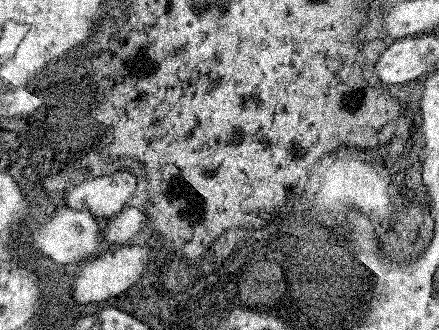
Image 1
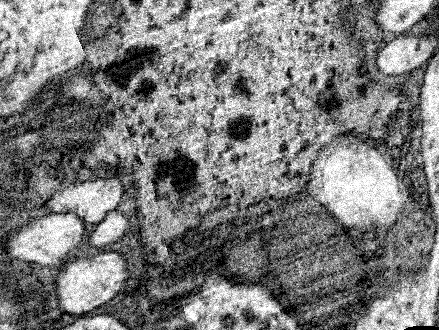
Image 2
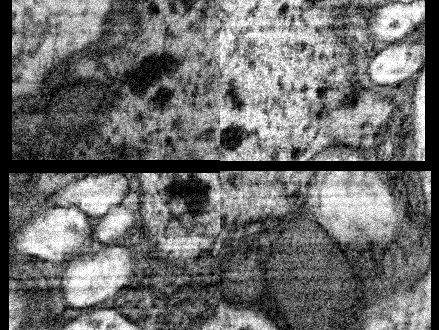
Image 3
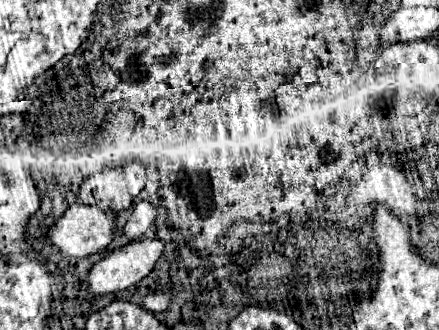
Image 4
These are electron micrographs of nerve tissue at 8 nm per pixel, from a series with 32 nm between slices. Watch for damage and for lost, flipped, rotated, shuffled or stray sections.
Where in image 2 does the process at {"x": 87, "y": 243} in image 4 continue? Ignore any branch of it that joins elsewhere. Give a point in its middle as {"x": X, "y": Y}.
{"x": 44, "y": 241}

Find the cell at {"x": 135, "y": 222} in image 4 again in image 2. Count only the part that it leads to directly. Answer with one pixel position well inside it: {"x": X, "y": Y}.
{"x": 109, "y": 230}

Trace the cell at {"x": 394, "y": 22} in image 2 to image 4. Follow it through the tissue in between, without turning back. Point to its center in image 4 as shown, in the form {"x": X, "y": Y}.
{"x": 406, "y": 25}

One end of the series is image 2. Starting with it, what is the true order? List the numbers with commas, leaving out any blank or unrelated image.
2, 3, 1, 4

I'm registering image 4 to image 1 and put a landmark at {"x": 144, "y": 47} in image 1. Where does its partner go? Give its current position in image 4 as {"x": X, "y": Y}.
{"x": 135, "y": 54}

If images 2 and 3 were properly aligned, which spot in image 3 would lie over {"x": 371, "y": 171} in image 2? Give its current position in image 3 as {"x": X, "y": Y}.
{"x": 367, "y": 190}

